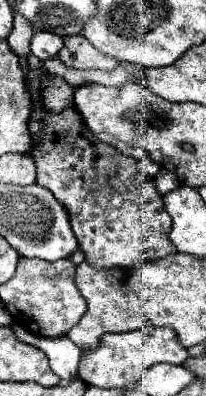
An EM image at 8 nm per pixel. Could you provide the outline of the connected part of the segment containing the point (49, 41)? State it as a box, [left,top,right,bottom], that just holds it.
[29,31,63,61]

